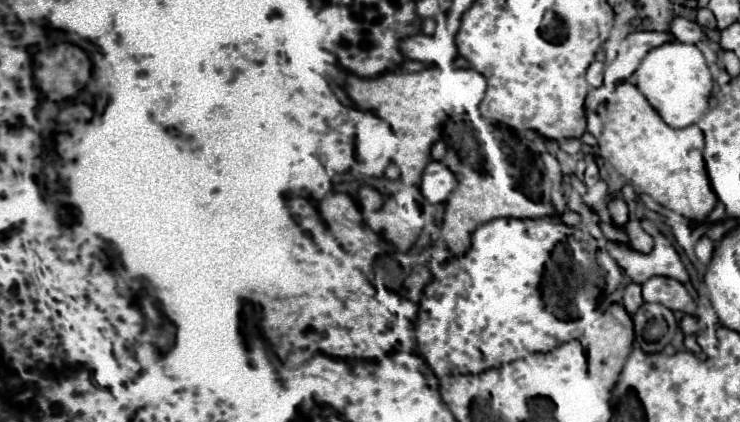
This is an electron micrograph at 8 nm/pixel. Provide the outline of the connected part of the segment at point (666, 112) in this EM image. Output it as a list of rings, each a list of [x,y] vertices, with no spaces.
[[[670,40],[670,44],[652,48],[644,56],[640,68],[636,70],[636,86],[668,126],[684,128],[696,124],[706,112],[714,82],[704,54],[696,44]]]

